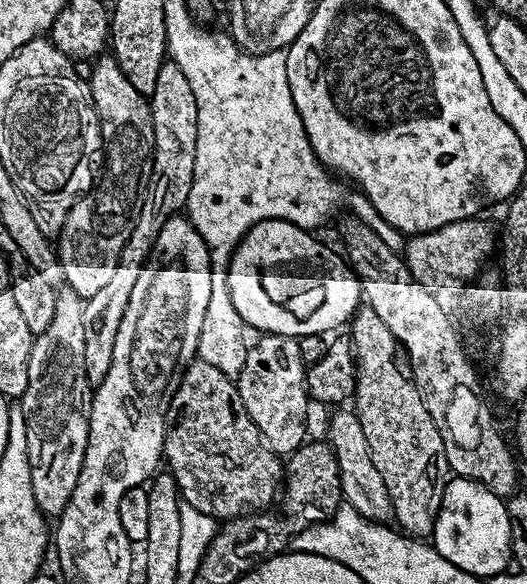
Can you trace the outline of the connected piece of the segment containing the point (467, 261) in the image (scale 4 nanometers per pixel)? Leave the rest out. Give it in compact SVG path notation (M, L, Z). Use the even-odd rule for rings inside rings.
M486 217L461 219L435 231L426 231L422 235L411 235L405 242L404 258L407 267L419 283L427 285L462 282L465 284L467 281L477 280L480 272L487 266L485 265L486 258L493 251L495 254L496 251L494 227L486 220Z

